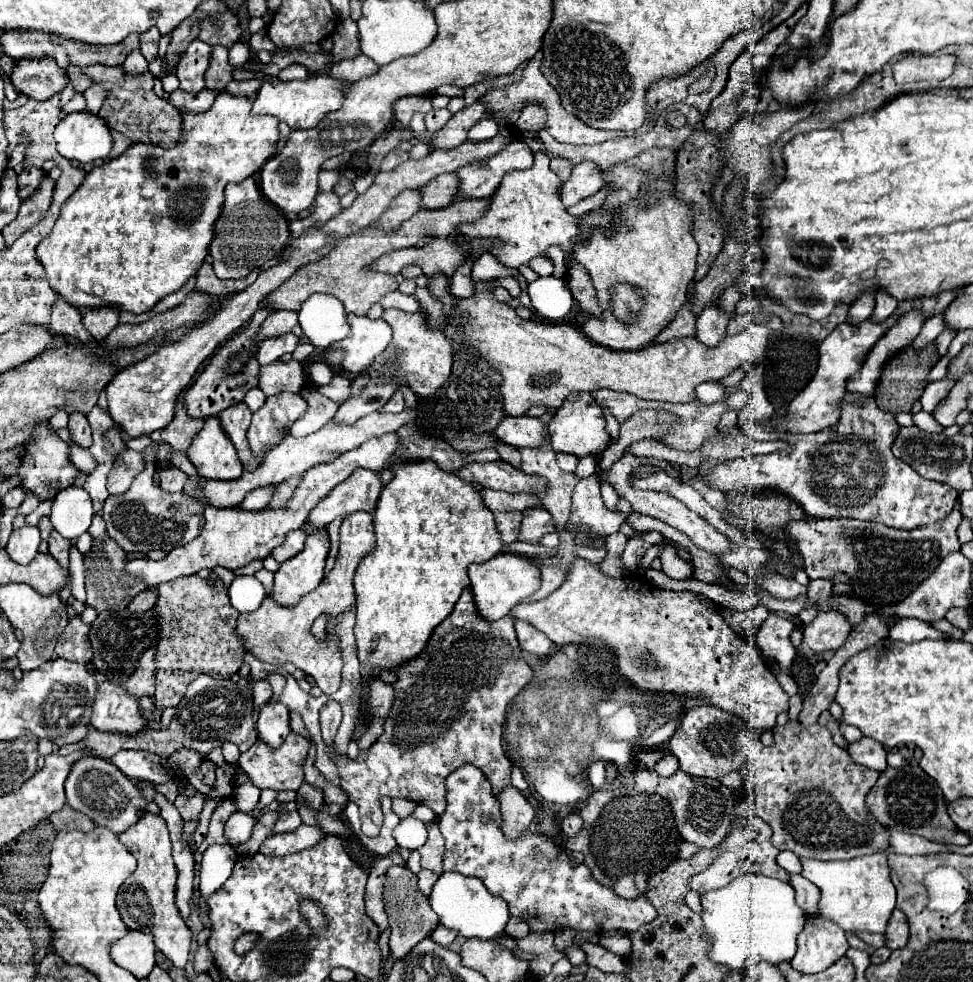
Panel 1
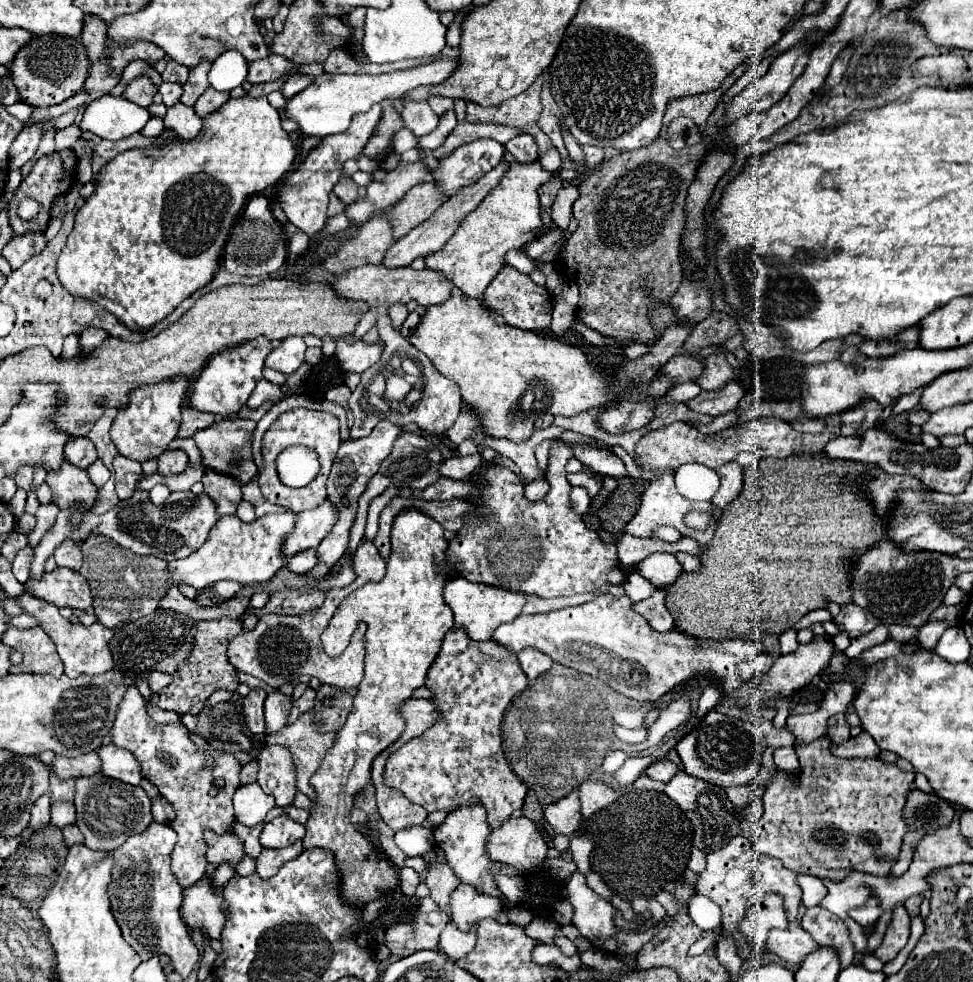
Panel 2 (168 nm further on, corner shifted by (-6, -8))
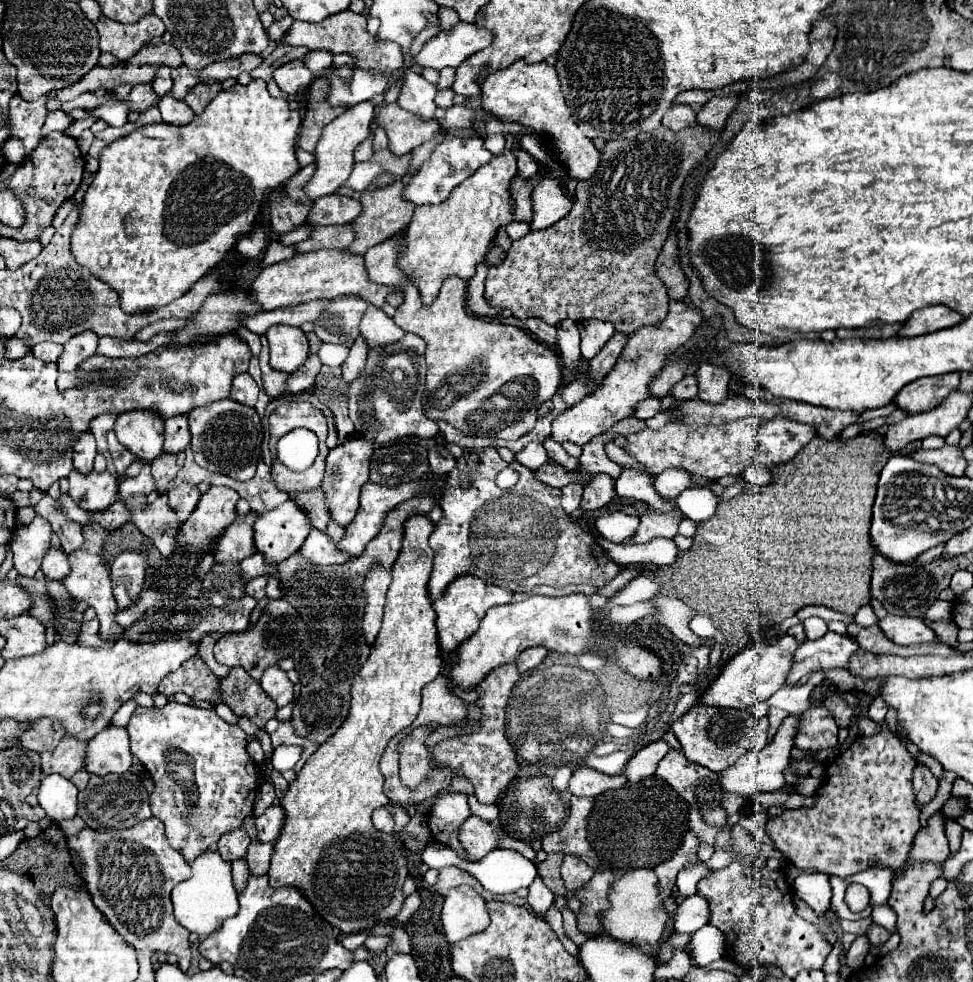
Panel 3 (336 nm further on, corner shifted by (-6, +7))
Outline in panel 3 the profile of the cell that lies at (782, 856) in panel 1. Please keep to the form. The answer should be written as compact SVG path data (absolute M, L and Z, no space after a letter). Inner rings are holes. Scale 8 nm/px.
M801 873L793 881L795 895L803 899L817 915L829 911L829 899L831 899L831 885L829 875L825 873Z

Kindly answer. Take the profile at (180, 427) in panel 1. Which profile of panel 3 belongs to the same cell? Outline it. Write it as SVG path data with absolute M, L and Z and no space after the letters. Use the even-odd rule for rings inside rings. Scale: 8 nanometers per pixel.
M161 453L157 459L149 463L159 493L163 493L165 485L177 475L177 471L183 467L183 461L185 461L185 453Z

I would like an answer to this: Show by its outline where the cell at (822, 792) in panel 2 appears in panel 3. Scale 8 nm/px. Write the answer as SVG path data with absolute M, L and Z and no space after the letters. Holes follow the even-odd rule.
M883 729L881 733L877 735L871 735L871 737L857 737L851 747L843 753L839 753L833 761L827 761L825 763L825 775L823 775L823 783L821 787L817 789L817 795L815 795L815 805L813 807L801 807L801 809L787 809L783 811L781 815L777 817L769 817L767 819L767 835L769 839L773 841L773 845L785 853L785 857L797 867L797 869L803 869L803 871L821 871L821 873L827 873L827 875L837 875L837 877L851 877L867 867L889 867L893 871L897 871L905 859L907 859L907 853L911 849L911 843L913 843L913 837L915 833L919 831L921 823L919 823L919 809L915 807L915 795L913 795L913 789L911 789L911 771L915 767L915 761L909 757L907 749L903 747L903 743L887 729Z

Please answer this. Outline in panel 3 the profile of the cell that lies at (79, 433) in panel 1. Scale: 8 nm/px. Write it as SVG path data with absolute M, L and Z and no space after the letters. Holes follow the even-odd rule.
M83 431L77 439L77 445L73 447L73 465L81 473L89 473L93 469L93 459L97 455L95 437L91 431Z

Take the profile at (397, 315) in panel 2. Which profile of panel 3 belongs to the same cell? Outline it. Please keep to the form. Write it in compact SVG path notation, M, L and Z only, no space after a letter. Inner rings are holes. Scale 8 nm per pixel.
M369 305L359 329L361 329L361 335L367 339L369 347L389 345L399 341L405 335L405 331L399 329L399 325L383 309L375 305Z

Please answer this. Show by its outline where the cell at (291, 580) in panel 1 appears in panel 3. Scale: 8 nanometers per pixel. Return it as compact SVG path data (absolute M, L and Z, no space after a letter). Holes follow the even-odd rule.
M349 437L341 445L335 445L325 463L325 475L321 481L321 489L325 493L325 501L329 505L329 517L341 527L347 527L359 509L359 493L361 487L369 481L369 461L373 455L373 441L365 437Z

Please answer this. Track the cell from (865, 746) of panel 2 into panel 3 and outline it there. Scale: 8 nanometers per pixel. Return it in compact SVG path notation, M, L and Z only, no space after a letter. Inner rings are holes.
M811 707L801 719L801 729L795 747L807 753L817 753L823 749L833 749L839 745L839 727L835 725L831 713L825 707Z

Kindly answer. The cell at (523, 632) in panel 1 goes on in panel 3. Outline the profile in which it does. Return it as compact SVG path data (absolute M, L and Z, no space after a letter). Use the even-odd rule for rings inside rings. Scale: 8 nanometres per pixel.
M529 647L529 649L525 649L525 651L517 657L517 669L519 669L521 673L527 673L527 671L535 669L545 657L547 657L547 649L545 649L545 647Z

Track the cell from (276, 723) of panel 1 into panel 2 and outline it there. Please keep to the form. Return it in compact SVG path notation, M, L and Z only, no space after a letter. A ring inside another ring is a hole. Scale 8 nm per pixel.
M279 690L269 692L265 698L265 724L267 724L267 734L279 732L289 716L291 710L291 698L281 694Z

